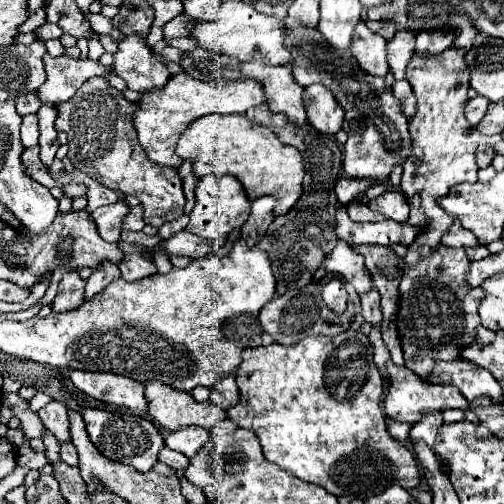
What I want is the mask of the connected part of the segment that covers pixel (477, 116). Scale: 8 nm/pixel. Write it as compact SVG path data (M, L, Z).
M474 97L474 99L470 99L468 103L466 103L466 109L464 109L464 115L466 115L466 119L468 119L468 123L472 125L472 127L476 127L478 123L480 123L480 119L484 117L484 113L486 113L486 107L488 107L488 99L486 97Z

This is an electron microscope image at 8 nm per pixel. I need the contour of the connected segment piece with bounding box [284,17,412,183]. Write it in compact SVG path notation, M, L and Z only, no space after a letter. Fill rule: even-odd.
M286 17L284 19L284 25L288 25L286 29L286 45L288 49L292 51L292 73L296 77L296 81L302 85L302 87L308 87L312 83L322 83L324 87L328 87L336 101L342 105L342 109L346 111L346 117L344 117L344 131L348 133L348 141L344 143L344 163L342 163L342 169L348 177L354 177L354 179L364 179L364 181L370 181L370 183L384 183L392 169L400 163L404 163L410 155L412 155L412 143L410 143L410 133L408 133L408 121L406 117L402 115L400 111L400 105L398 101L394 99L392 95L392 89L386 87L382 83L380 77L372 77L368 73L364 73L358 65L356 65L356 59L352 57L350 51L338 51L338 49L332 49L324 37L316 31L316 29L310 29L310 27L304 27L298 19L292 19L292 17Z

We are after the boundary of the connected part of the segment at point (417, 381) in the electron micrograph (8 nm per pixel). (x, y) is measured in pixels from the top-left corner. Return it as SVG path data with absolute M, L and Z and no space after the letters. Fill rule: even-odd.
M388 361L386 367L388 367L390 387L388 387L388 395L384 399L384 413L390 419L414 425L416 421L420 421L420 417L424 417L424 409L436 409L436 411L444 411L444 409L468 411L470 409L468 401L464 399L464 395L454 385L432 385L432 383L426 383L420 377L416 377L416 373L408 371L406 367L398 367L392 361Z

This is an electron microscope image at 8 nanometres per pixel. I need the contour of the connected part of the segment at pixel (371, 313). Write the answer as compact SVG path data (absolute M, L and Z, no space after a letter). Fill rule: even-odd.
M372 285L372 289L368 293L364 293L362 297L362 315L368 323L372 325L380 325L382 321L382 313L380 313L380 293L376 289L376 285Z

